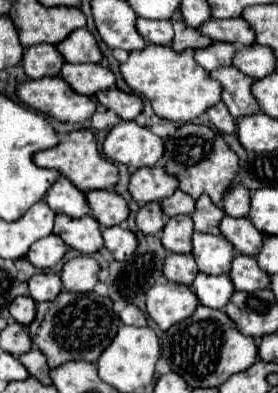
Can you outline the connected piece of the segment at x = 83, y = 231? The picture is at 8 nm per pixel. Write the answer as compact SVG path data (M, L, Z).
M59 214L55 218L53 232L59 234L67 246L71 246L79 252L85 252L85 254L93 254L103 248L101 228L93 216L71 218L71 216Z

